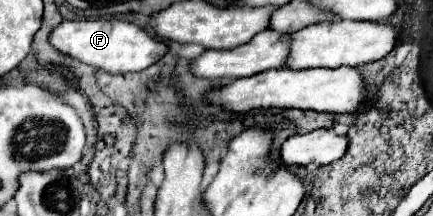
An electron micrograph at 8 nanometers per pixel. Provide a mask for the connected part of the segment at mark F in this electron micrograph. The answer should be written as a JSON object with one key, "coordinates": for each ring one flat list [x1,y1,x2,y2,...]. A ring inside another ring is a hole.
{"coordinates":[[98,18,98,20,62,20,48,36,50,46,66,54,70,58,78,58,80,62,98,68,108,74,124,74,124,72,138,72,152,66,166,54,166,46,148,36,142,28,132,22,118,20,118,18]]}

